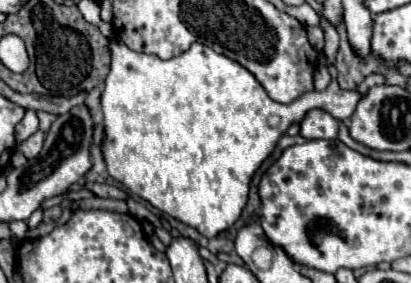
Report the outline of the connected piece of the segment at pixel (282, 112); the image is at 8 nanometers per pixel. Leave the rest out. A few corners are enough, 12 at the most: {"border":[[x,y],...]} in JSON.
{"border":[[111,39],[101,93],[113,179],[205,237],[331,81],[291,105],[195,43]]}

